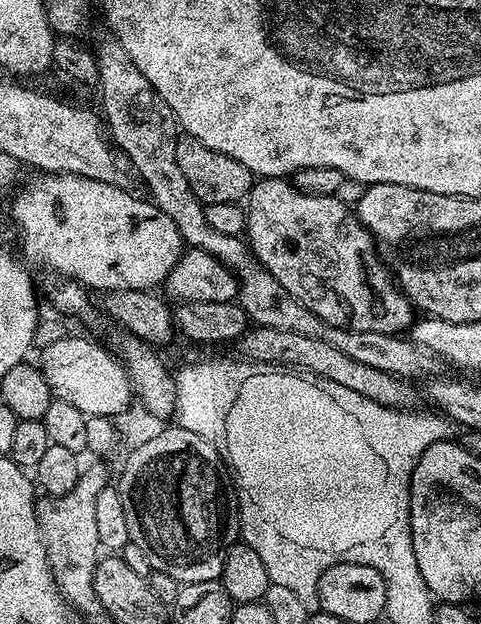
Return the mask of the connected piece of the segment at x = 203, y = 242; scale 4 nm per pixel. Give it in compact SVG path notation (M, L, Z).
M107 36L103 39L95 46L95 53L97 86L101 90L100 113L114 147L125 155L136 177L138 174L145 181L151 201L163 212L167 212L167 216L171 216L175 228L179 228L182 243L186 247L215 256L215 260L233 271L237 278L236 301L253 326L279 328L282 332L299 332L299 336L315 336L315 340L327 340L327 344L332 344L334 348L339 348L339 352L351 356L351 360L359 360L359 364L368 364L371 368L379 368L379 372L395 374L406 380L412 379L412 374L429 376L434 373L433 355L426 354L408 337L351 330L324 322L315 316L315 312L289 295L283 284L279 284L279 280L275 280L275 276L265 270L244 237L223 236L223 232L215 232L215 228L207 224L205 206L191 192L183 171L179 169L179 160L175 160L179 127L177 118L171 108L167 108L163 96L151 88L151 80L147 80L147 76L135 68L131 56L127 56L127 48L123 48L123 44L119 44L115 37Z

